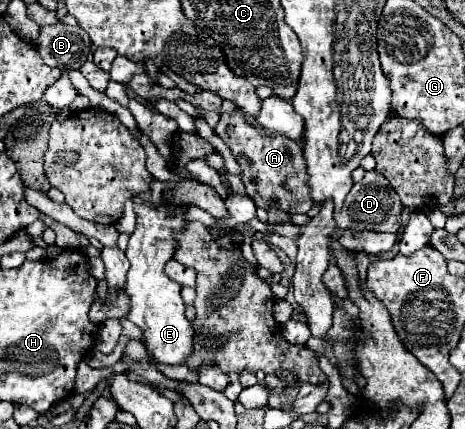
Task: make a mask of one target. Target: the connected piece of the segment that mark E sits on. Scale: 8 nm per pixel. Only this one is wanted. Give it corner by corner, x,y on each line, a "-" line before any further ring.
153,179
149,185
149,193
137,195
133,199
133,209
137,213
137,227
131,233
129,245
127,245
127,259
131,263
131,269
127,273
125,289
131,297
131,311
127,315
129,321
133,321
143,331
143,343
147,351
165,365
183,365
185,359
193,351
193,329
191,323
185,319
185,305
181,299
181,287
173,283
165,273
163,267
169,259
173,259
173,253
177,249
177,241
173,235
177,231
185,229
185,211
181,211
185,205
179,203
165,203
163,191
173,189
175,183
163,183

